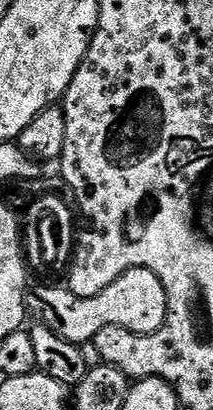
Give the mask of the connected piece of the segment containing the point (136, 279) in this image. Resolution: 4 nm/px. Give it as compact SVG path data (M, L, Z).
M132 268L123 273L107 290L91 298L79 298L68 286L61 288L30 287L27 308L32 319L47 327L59 338L75 345L90 343L100 332L120 330L135 336L150 336L158 332L169 313L169 299L163 282L151 270Z

